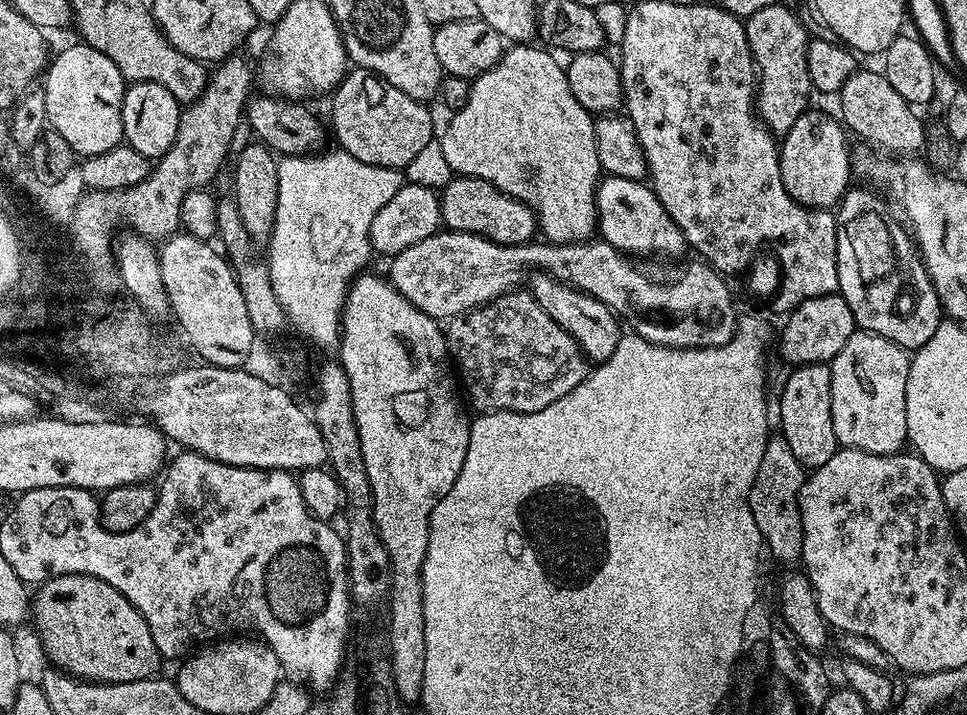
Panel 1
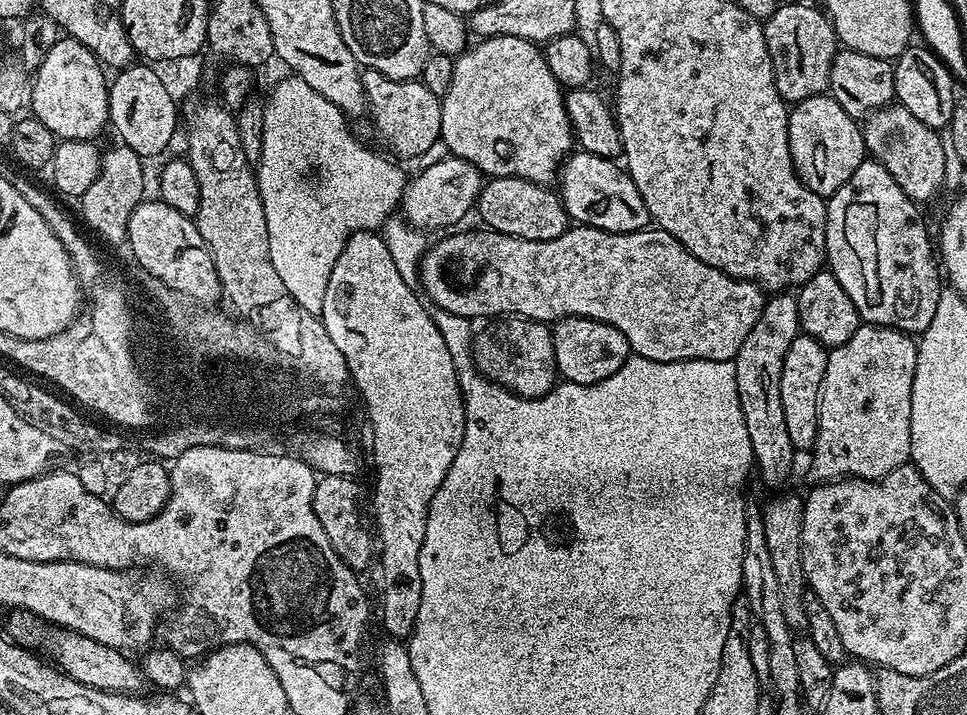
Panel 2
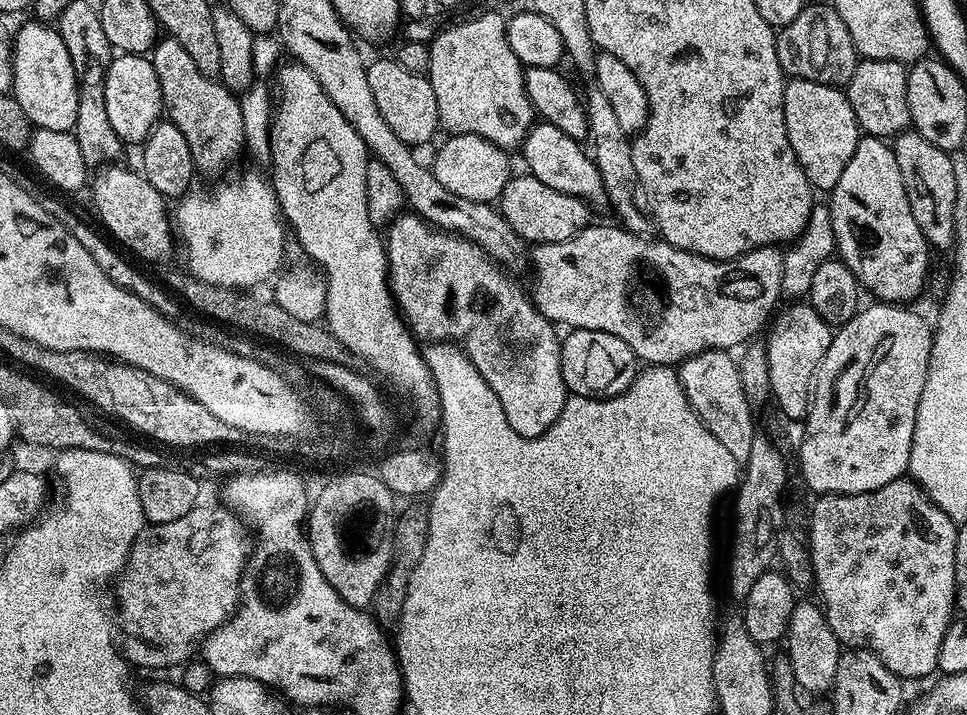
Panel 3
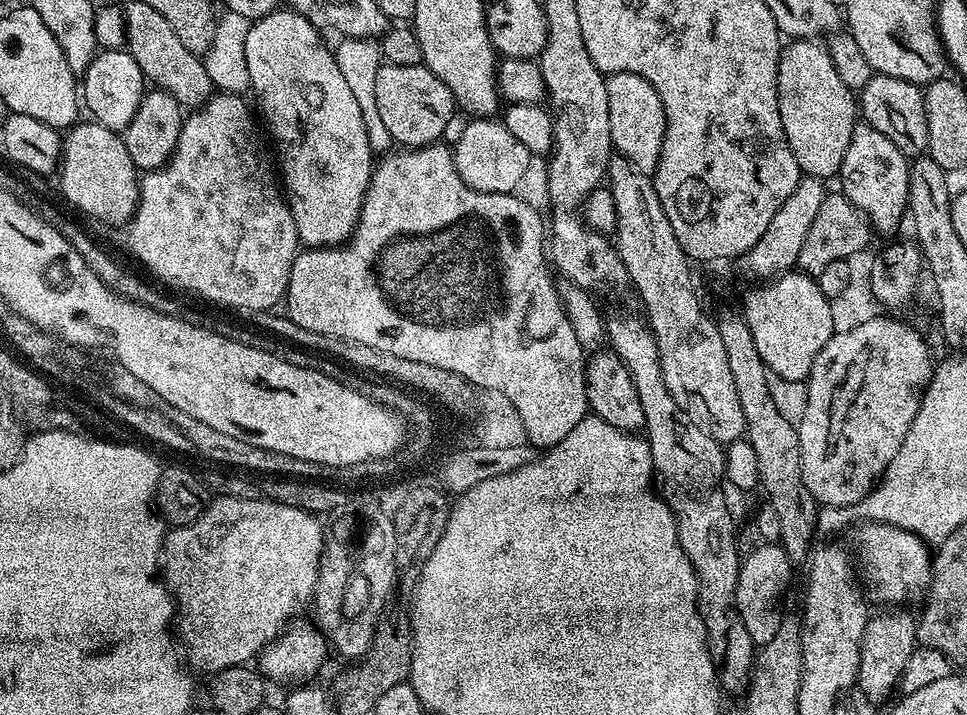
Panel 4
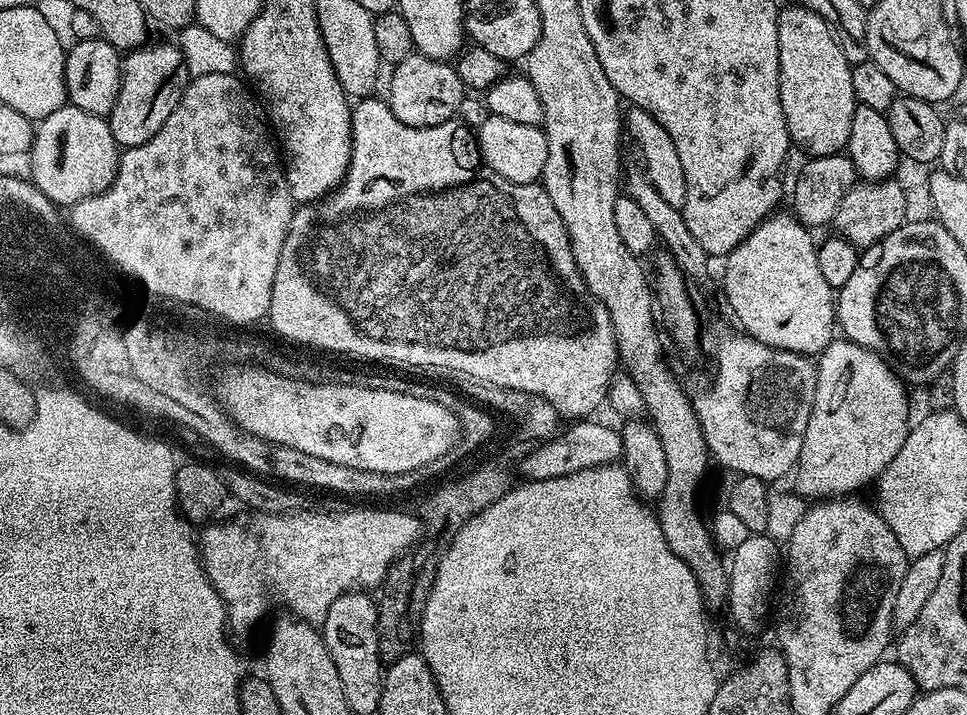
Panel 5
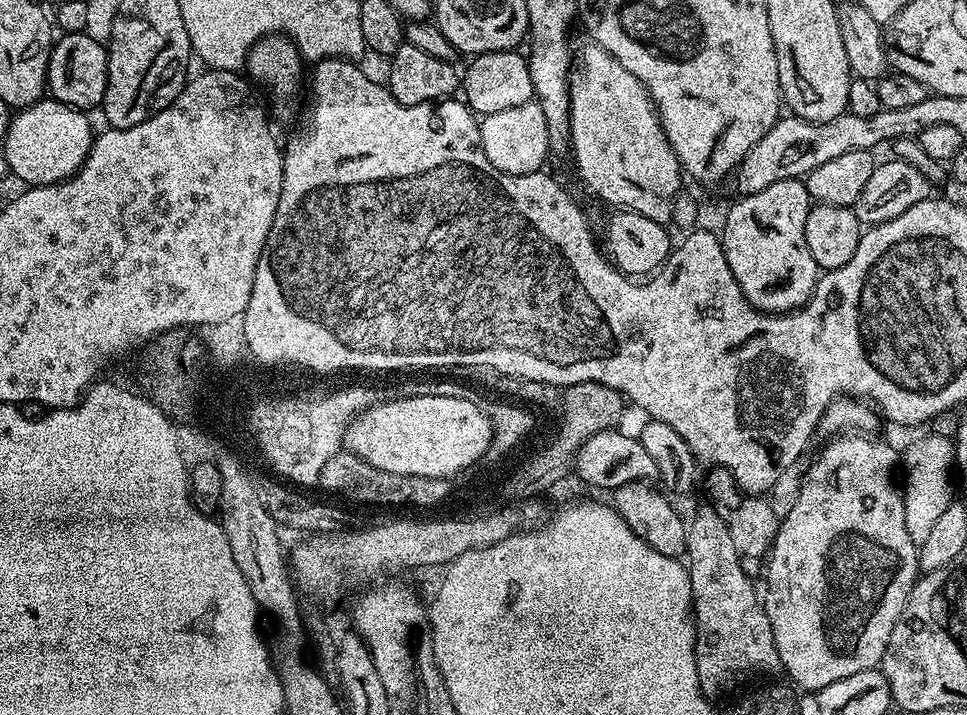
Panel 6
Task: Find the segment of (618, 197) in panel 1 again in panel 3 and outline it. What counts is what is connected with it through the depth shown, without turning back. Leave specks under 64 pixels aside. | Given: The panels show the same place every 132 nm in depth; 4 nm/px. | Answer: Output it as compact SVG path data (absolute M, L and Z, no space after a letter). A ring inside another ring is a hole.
M536 122L523 142L522 153L524 152L524 160L528 163L527 171L534 178L538 178L538 182L546 182L550 190L576 196L592 206L600 203L603 205L606 195L600 172L591 155L580 148L583 148L581 141L570 138L570 134L562 134L558 126Z

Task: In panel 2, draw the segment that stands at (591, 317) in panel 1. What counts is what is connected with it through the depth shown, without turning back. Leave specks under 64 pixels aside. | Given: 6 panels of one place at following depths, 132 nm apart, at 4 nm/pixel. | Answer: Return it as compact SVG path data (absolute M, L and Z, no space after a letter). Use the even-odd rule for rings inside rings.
M563 316L551 325L557 373L570 384L593 384L610 378L628 361L626 338L614 326L581 316Z

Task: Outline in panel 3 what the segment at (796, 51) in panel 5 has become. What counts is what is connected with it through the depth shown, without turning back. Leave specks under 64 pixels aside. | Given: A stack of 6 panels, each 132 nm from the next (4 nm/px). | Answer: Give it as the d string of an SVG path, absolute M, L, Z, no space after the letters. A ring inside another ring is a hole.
M789 79L784 85L784 121L790 146L813 189L831 190L842 178L846 162L854 158L854 146L862 135L847 95L830 84Z

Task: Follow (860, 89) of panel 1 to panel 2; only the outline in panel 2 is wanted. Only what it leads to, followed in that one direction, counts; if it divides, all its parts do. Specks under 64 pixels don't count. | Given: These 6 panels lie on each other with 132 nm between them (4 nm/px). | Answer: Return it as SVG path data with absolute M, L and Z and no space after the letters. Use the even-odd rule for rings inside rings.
M898 102L888 104L866 117L862 131L867 155L890 170L890 178L894 178L894 182L902 186L909 198L923 202L943 186L944 175L948 172L948 158L950 160L945 141L944 144L940 141L941 133L937 129L914 118L910 110L906 110Z

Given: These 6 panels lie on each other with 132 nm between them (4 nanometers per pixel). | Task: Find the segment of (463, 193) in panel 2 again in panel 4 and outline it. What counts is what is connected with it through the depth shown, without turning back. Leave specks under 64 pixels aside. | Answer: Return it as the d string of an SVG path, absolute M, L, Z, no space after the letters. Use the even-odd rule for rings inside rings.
M472 118L460 132L454 143L454 163L462 182L468 188L479 192L511 192L524 180L528 172L528 163L534 160L532 153L506 130L506 126L496 118Z

